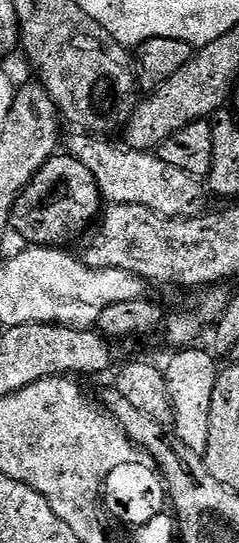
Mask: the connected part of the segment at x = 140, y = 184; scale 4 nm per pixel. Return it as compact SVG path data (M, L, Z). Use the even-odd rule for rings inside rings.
M76 134L69 142L67 151L73 159L86 166L86 170L90 170L101 197L109 205L133 204L169 218L196 218L203 213L200 211L204 208L206 188L197 177L182 170L174 170L174 166L166 166L159 155L133 152L127 147L119 148L116 144L107 144L108 142L104 138Z

